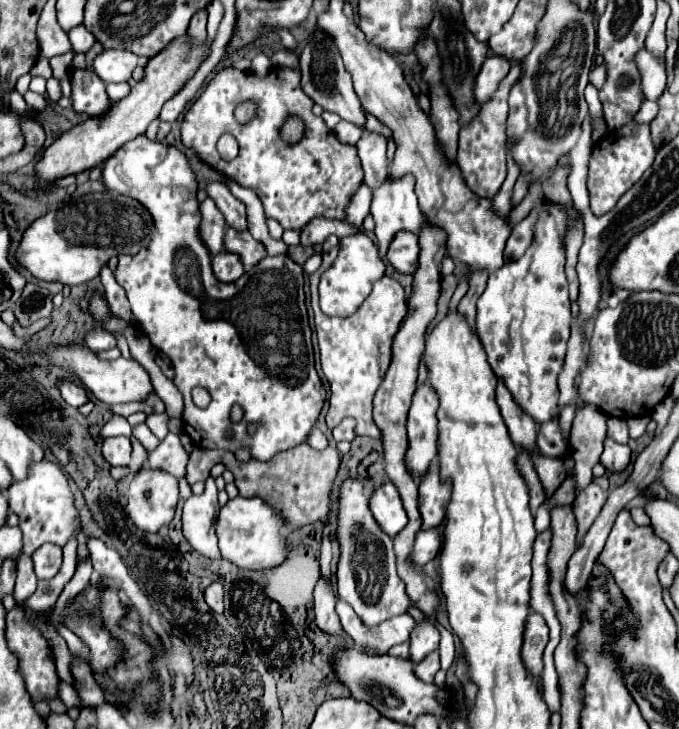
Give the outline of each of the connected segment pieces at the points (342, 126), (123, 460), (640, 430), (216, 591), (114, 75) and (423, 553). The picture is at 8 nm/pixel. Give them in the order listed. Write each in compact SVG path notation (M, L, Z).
M338 122L338 126L334 128L334 134L336 138L340 138L342 144L356 144L358 138L362 136L362 130L350 122Z
M114 436L102 442L102 456L112 466L128 466L130 452L132 452L132 444L130 444L130 438L126 436Z
M636 416L636 418L630 418L628 420L628 426L630 426L630 438L640 438L644 432L646 432L646 426L648 426L650 418L648 416Z
M212 582L212 584L204 590L204 598L206 598L206 604L208 604L214 612L222 612L224 604L222 604L222 584L220 584L220 582Z
M104 50L94 58L94 72L104 82L126 82L138 62L136 54L128 54L128 50Z
M432 528L432 530L420 530L418 536L416 536L416 544L414 544L414 562L418 566L424 566L426 562L434 560L438 556L442 548L442 534L438 528Z

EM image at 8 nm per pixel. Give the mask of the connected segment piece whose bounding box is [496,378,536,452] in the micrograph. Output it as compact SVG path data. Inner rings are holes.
M498 378L498 388L496 388L496 402L500 406L502 418L508 426L508 432L518 448L528 448L536 452L536 422L524 414L520 404L514 400L510 390L504 386L504 380Z

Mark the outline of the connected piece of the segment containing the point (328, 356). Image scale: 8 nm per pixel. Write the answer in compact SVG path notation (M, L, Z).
M338 248L330 250L328 254L322 254L322 266L320 274L310 276L310 292L312 292L312 310L314 310L314 322L316 322L316 336L320 346L320 364L322 372L330 384L330 398L328 398L328 412L326 412L326 424L328 428L336 428L344 418L356 420L356 436L370 436L380 438L380 430L372 420L372 398L382 384L385 374L392 362L392 342L398 334L398 328L408 314L406 294L404 288L388 278L382 276L374 288L372 294L364 300L364 304L358 308L356 314L350 318L328 318L320 306L318 306L318 282L320 276L334 264L334 254L338 254Z

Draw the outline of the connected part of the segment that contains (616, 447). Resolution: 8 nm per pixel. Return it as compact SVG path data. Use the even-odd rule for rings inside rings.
M612 438L604 440L604 452L600 454L600 464L606 470L624 470L630 462L630 446L622 446Z

